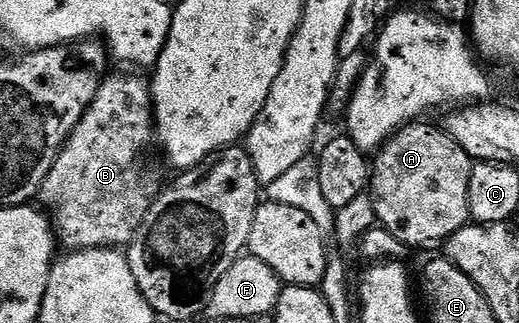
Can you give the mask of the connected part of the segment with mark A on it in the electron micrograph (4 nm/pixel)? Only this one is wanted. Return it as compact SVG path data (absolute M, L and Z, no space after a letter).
M413 123L405 125L404 128L396 130L374 154L374 160L370 165L370 196L372 198L372 209L376 213L377 222L383 228L388 229L390 235L394 235L394 239L400 240L408 245L412 251L417 249L432 249L443 246L444 242L450 239L450 235L454 235L463 225L469 224L468 216L468 196L470 195L470 171L474 164L472 157L462 151L462 147L455 141L449 133L444 132L443 128L432 125L424 125L425 123Z

